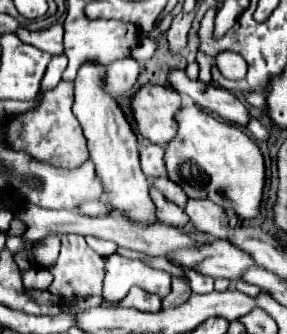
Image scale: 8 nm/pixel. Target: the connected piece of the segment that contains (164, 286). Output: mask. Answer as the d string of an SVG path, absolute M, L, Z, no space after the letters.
M110 255L106 259L106 277L104 277L104 293L106 301L122 299L130 287L142 287L148 293L156 293L158 297L166 297L170 293L170 273L152 269L138 259L126 259L120 255Z

